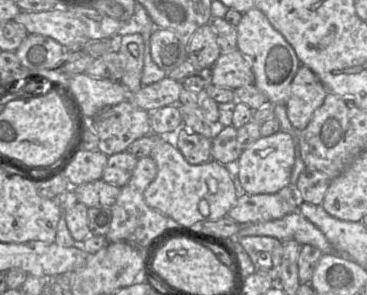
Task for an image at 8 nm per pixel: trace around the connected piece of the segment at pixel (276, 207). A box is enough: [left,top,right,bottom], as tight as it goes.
[228,185,302,225]

